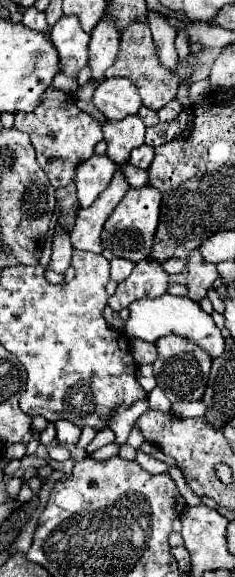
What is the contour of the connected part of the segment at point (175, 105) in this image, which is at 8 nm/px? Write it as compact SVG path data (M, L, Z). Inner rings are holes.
M174 98L164 108L158 110L158 116L160 116L160 122L172 122L178 118L180 112L182 112L182 104L178 102L178 98Z

